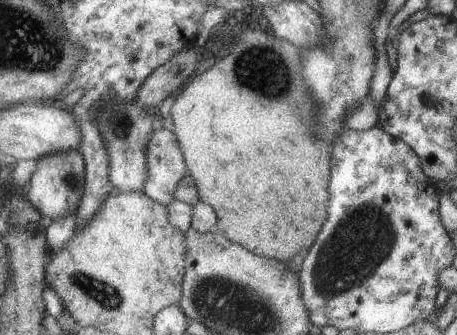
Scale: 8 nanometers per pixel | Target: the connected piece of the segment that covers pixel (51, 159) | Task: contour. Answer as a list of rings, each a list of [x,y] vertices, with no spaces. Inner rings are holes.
[[[79,151],[55,153],[40,158],[37,169],[31,176],[30,188],[25,198],[35,207],[42,217],[61,220],[78,209],[84,193],[86,168],[84,156]]]

